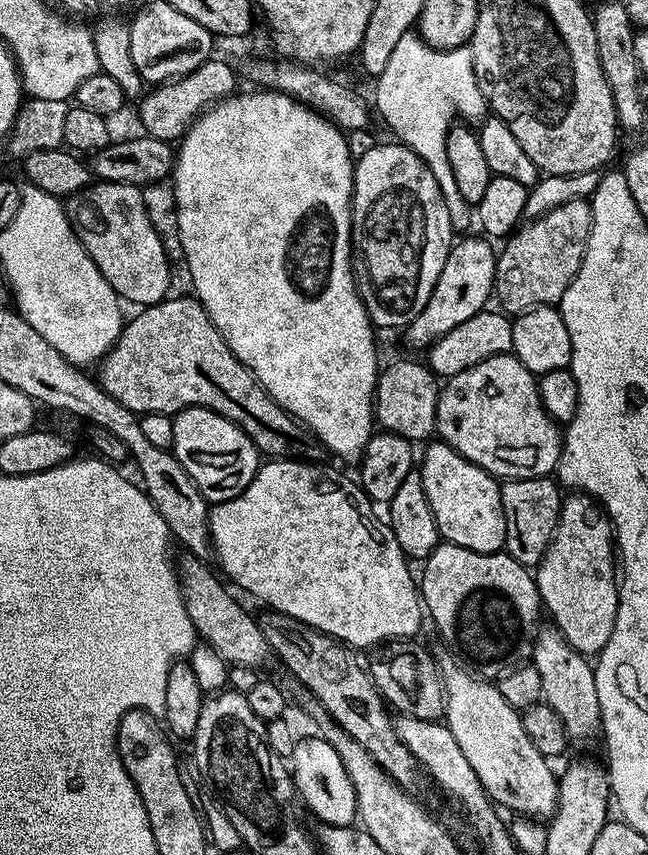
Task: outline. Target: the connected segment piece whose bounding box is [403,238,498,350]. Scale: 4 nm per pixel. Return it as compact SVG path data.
M484 238L480 240L460 240L453 243L446 258L446 266L442 266L442 274L438 274L438 282L434 282L434 290L418 318L408 323L403 333L404 340L412 348L427 350L432 347L434 341L442 338L454 326L462 326L466 318L474 318L474 314L485 311L484 304L494 296L496 286L496 258L497 249L491 248L489 241Z

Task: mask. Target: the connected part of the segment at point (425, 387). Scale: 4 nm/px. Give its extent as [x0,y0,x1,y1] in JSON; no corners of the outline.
[374,360,441,441]

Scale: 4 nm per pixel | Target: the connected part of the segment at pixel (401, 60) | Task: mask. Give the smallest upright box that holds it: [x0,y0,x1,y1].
[374,35,486,178]

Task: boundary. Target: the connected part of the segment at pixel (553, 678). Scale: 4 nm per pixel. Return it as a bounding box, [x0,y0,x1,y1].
[531,626,601,741]

